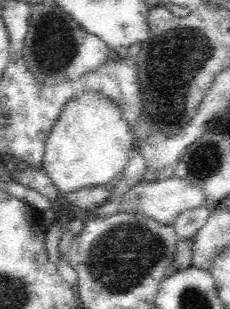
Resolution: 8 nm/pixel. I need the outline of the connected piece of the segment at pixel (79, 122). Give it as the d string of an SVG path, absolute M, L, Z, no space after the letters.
M87 91L65 107L44 148L43 168L60 196L83 187L112 186L135 147L131 127L113 101Z

